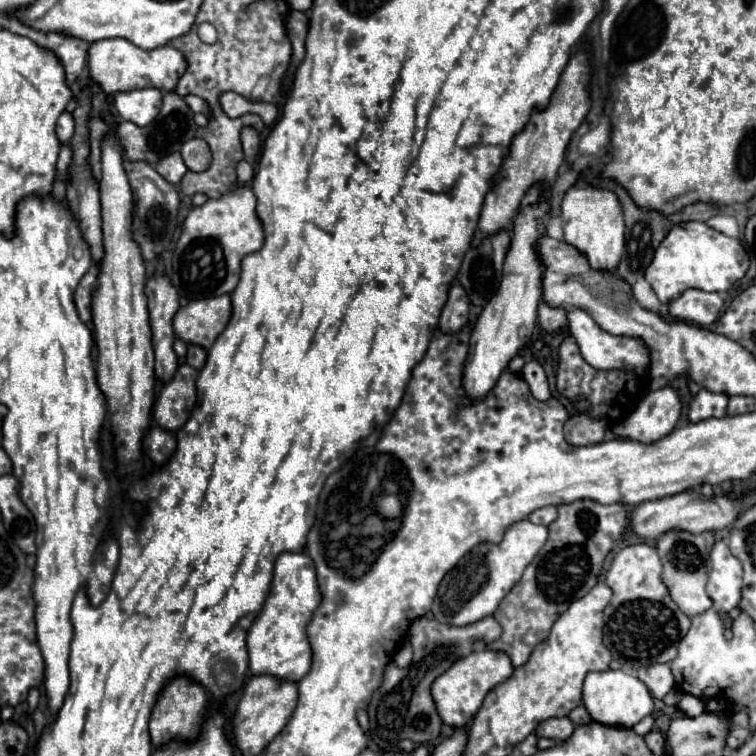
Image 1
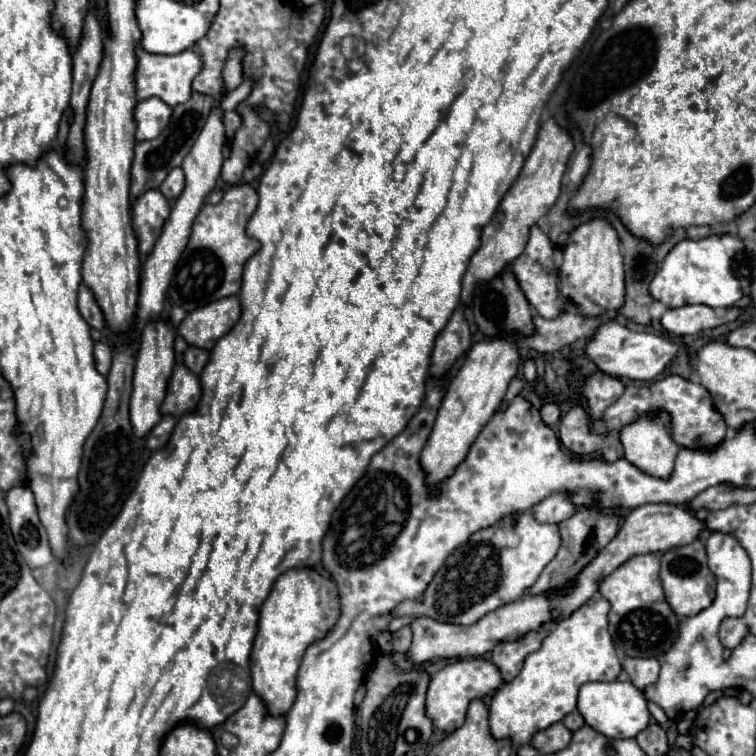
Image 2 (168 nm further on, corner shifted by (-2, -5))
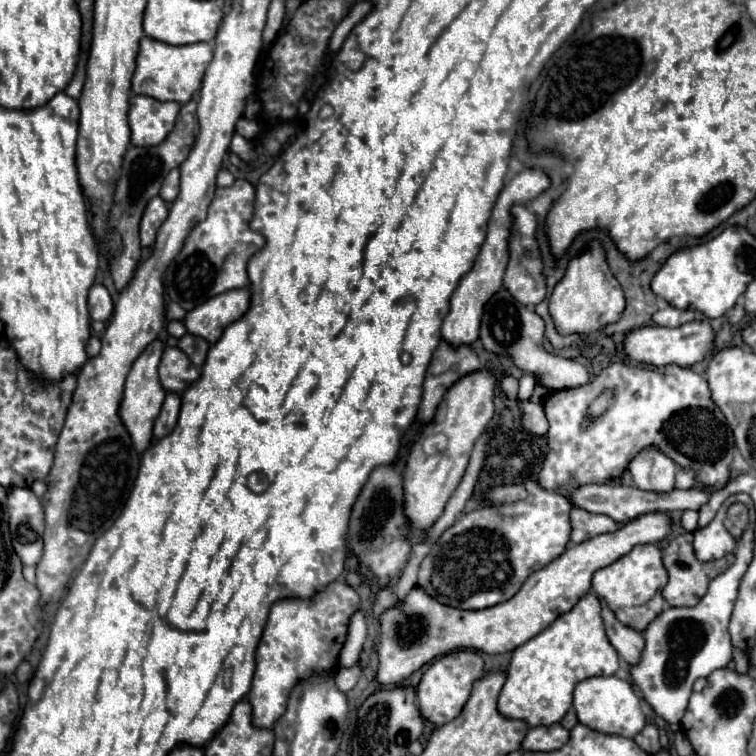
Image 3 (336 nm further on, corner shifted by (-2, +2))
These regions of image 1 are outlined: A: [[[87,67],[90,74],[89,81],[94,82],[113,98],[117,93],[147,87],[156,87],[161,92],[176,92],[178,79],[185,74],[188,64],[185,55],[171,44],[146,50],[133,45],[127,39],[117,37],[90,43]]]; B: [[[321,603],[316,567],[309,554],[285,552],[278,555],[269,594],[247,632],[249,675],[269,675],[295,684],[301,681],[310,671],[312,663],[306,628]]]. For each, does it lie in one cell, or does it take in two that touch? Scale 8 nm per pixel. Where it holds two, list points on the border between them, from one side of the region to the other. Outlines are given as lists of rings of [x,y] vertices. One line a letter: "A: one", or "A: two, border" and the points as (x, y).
A: one
B: one

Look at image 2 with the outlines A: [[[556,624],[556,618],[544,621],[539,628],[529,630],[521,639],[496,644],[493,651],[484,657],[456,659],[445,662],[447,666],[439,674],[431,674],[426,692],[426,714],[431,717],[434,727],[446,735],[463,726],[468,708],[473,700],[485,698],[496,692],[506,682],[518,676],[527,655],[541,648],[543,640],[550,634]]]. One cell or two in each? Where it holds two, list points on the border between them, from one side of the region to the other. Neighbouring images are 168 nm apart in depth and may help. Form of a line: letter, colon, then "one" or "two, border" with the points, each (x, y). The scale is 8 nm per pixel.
A: two, border (488, 656), (500, 672), (504, 682)

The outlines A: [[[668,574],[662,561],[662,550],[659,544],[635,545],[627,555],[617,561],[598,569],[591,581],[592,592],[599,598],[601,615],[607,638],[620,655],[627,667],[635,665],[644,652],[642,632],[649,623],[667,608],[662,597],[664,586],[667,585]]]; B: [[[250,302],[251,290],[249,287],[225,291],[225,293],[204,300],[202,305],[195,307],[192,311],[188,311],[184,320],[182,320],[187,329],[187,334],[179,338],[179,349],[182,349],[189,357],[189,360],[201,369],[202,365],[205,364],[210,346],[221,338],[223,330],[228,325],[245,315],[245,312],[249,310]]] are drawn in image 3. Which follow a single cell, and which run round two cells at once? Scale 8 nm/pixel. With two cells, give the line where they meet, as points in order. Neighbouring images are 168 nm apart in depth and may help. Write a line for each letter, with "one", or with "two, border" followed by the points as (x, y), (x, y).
A: two, border (599, 598), (605, 602), (623, 623), (641, 632)
B: two, border (187, 332), (201, 336), (210, 345)

